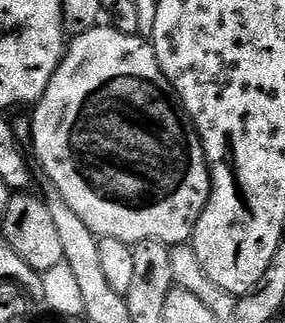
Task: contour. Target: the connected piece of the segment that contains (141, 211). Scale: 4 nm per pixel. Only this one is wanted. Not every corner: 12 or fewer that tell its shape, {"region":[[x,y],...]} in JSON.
{"region":[[74,36],[34,104],[99,239],[183,245],[203,143],[146,38]]}

